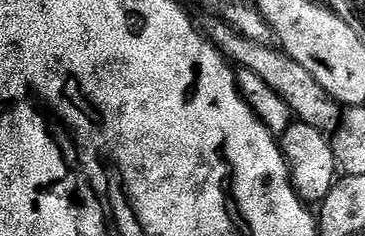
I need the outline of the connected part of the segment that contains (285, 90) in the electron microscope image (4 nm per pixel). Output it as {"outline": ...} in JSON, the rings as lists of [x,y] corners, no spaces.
{"outline":[[[222,17],[209,19],[211,20],[208,21],[207,27],[205,26],[205,34],[215,44],[215,48],[221,52],[224,59],[234,64],[236,68],[244,67],[257,73],[257,77],[261,77],[261,81],[265,81],[265,85],[269,85],[269,89],[273,89],[273,93],[281,97],[281,101],[291,110],[292,116],[298,122],[308,123],[320,129],[331,129],[336,126],[341,115],[340,104],[331,98],[328,91],[321,89],[317,77],[313,77],[313,73],[309,73],[305,65],[297,65],[293,57],[289,57],[270,42],[258,43],[245,37],[237,29],[229,26]]]}

